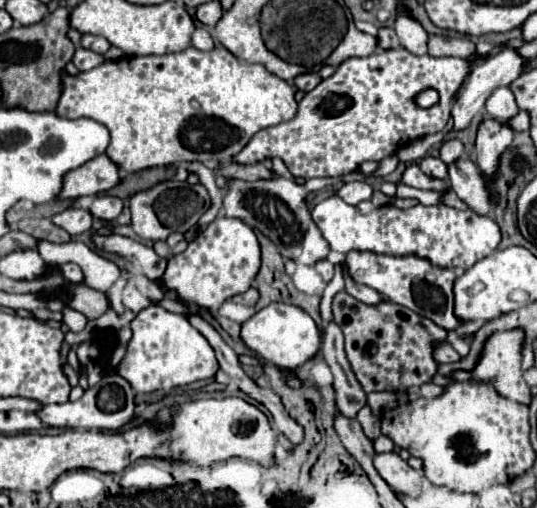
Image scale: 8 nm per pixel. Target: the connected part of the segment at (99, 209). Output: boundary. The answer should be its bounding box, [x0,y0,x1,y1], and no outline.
[91,195,123,221]

